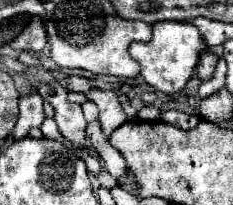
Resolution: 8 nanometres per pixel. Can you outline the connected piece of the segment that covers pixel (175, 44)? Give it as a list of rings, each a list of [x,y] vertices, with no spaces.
[[[160,21],[152,27],[152,39],[150,43],[132,43],[130,55],[140,63],[142,71],[140,75],[144,81],[152,87],[156,87],[162,93],[174,95],[184,89],[186,81],[190,79],[198,59],[200,51],[206,47],[206,41],[202,39],[200,31],[192,27],[192,23],[184,21]]]

